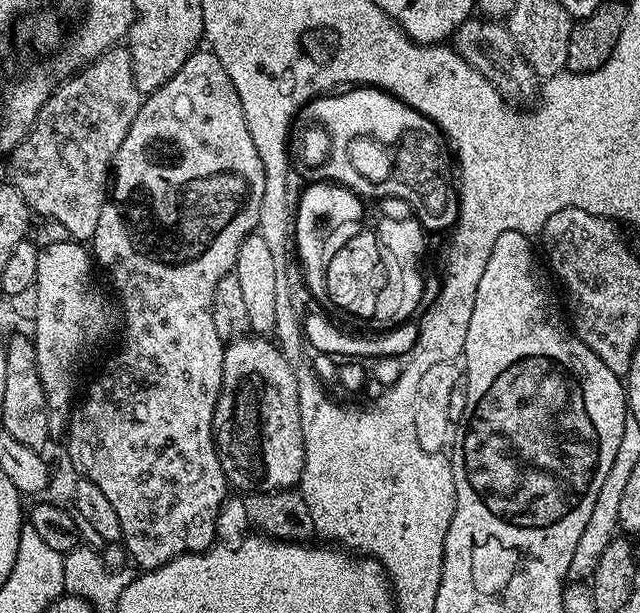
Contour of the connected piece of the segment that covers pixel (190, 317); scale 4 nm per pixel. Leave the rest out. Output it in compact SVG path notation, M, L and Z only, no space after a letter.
M198 48L183 64L183 68L179 68L179 72L175 72L175 76L167 80L167 84L163 84L142 101L135 120L131 120L131 128L127 128L127 136L123 136L123 144L119 144L119 152L113 158L111 185L99 212L99 224L91 240L91 254L96 265L100 269L102 266L109 273L109 278L121 297L119 310L120 313L121 310L125 313L125 331L121 334L121 347L118 348L117 354L106 360L101 375L86 388L81 407L79 402L67 418L70 464L81 473L78 475L84 481L96 484L106 494L108 502L114 506L119 516L121 537L128 557L134 558L145 570L155 570L181 554L200 554L210 549L217 537L215 519L219 516L219 508L225 503L227 483L223 468L217 459L217 444L213 440L213 417L221 395L226 343L221 341L219 332L215 332L215 320L211 320L211 296L215 296L215 284L219 284L219 280L223 280L223 276L236 267L239 244L243 244L245 237L258 229L257 221L263 208L264 191L263 160L259 160L259 152L255 152L255 140L251 140L239 92L235 92L235 84L231 84L227 68L219 64L213 51Z

